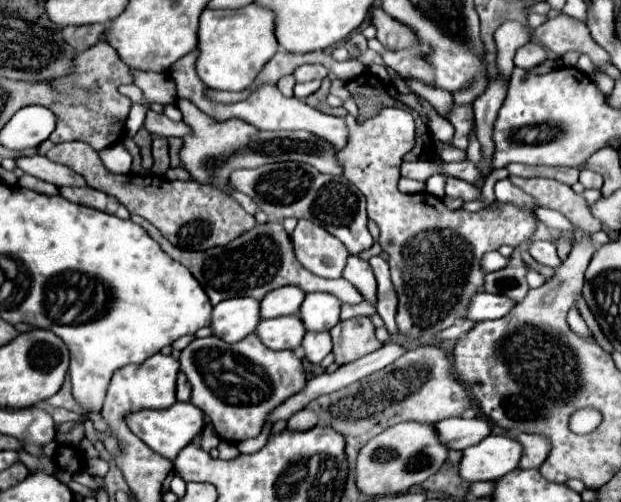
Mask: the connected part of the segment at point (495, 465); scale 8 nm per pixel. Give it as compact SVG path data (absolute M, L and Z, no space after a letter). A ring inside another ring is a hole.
M488 436L480 444L464 450L460 476L468 482L498 480L518 468L522 446L508 436Z

